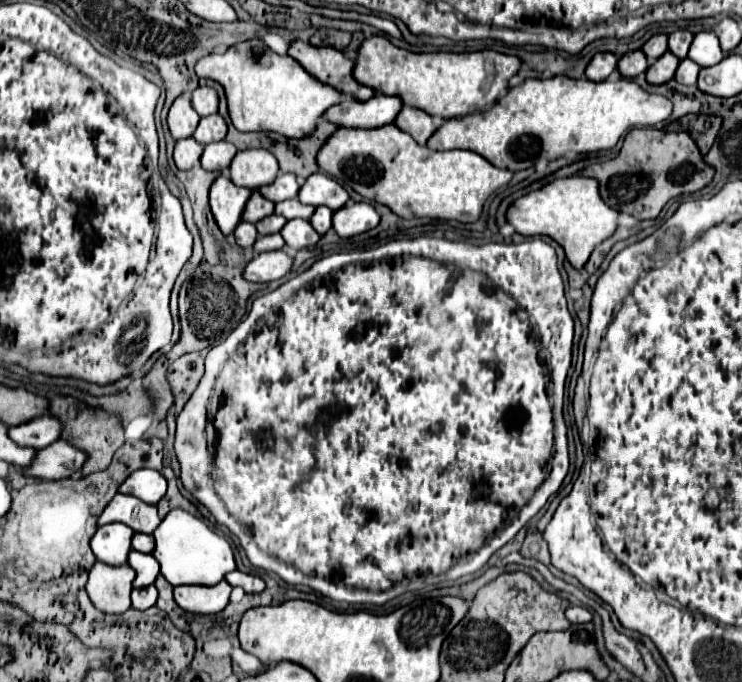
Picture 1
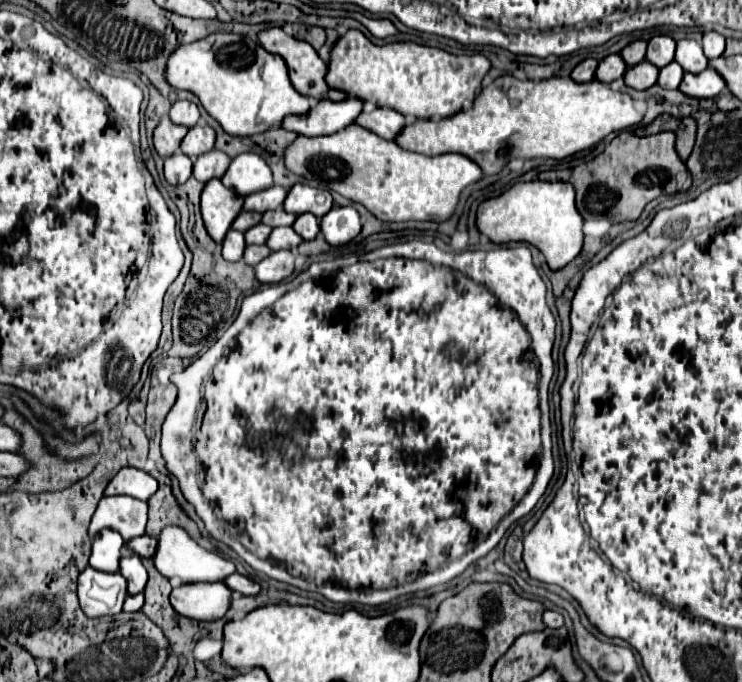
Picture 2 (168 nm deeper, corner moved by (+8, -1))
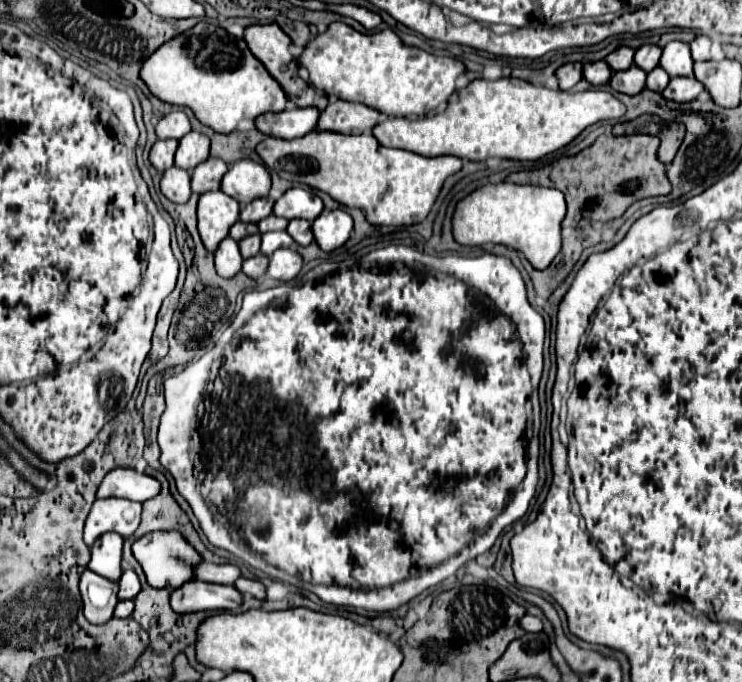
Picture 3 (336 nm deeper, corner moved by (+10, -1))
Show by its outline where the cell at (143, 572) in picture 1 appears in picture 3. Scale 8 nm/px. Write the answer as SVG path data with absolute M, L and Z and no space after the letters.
M127 568L127 570L123 572L121 580L119 580L119 586L121 586L121 590L119 590L119 600L133 600L133 598L139 594L139 588L141 588L135 570Z

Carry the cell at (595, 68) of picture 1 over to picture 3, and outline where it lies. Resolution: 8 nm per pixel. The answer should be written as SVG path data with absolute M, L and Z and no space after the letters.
M581 62L563 64L557 70L557 78L559 78L559 88L561 90L571 90L583 78L583 64Z

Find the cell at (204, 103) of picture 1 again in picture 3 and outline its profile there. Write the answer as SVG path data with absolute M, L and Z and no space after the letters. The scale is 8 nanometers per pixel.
M183 110L169 112L157 124L157 138L161 138L161 140L165 140L165 138L177 138L179 140L189 132L191 132L191 124L189 124L189 118Z

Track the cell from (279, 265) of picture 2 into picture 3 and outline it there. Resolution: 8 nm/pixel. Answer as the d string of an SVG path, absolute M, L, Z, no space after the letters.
M291 248L275 250L269 256L267 276L275 278L275 280L281 280L281 282L289 282L299 274L301 266L303 266L303 258L297 250L291 250Z

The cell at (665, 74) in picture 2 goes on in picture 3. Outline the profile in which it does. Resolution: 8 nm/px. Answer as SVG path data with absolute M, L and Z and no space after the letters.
M659 66L655 68L655 70L651 70L649 74L647 74L647 88L649 90L655 90L655 92L663 92L665 90L665 86L669 84L669 74L665 74L665 70L661 70Z

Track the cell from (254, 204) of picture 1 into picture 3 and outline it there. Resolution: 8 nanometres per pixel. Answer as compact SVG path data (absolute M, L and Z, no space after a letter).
M239 220L239 222L233 224L229 236L235 238L235 240L241 240L241 238L245 238L245 236L249 236L249 234L255 234L255 232L259 232L259 230L257 230L257 224L247 224L247 222L241 222L241 220Z

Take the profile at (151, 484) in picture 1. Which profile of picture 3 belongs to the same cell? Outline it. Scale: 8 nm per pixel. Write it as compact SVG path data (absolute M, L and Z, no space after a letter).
M115 468L103 478L97 490L97 498L117 496L117 498L127 498L135 502L145 502L157 496L159 490L161 490L161 484L155 478L147 474L139 474L133 468Z

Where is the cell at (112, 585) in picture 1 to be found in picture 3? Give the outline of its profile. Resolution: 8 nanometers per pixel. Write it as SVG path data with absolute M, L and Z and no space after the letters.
M91 570L81 574L81 598L83 598L83 614L91 624L105 624L113 618L113 610L117 606L119 584L107 580Z

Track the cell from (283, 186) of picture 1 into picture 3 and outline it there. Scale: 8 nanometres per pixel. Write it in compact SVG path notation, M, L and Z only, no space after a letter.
M263 196L263 198L255 198L249 204L245 204L241 208L241 220L243 222L259 222L263 218L267 218L273 212L273 204L275 200L271 196Z

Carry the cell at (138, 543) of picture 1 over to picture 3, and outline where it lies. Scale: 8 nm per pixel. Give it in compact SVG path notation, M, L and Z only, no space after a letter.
M151 532L143 538L133 542L133 556L141 564L147 582L153 588L165 588L165 584L171 584L173 588L179 588L193 576L193 566L201 562L201 556L195 552L195 548L179 534L179 532Z

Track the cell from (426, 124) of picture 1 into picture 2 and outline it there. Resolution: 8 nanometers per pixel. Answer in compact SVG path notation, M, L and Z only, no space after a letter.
M365 104L361 114L355 118L355 124L365 126L367 130L375 132L385 140L393 140L399 134L399 130L405 126L405 116L391 108L375 106L369 110L369 104Z

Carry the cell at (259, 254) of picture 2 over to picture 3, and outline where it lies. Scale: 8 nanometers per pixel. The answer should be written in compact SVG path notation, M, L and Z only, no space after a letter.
M257 254L257 256L253 256L253 258L243 260L243 272L245 272L247 276L251 276L251 278L259 278L259 276L265 274L267 264L269 264L267 256L265 256L265 254Z

